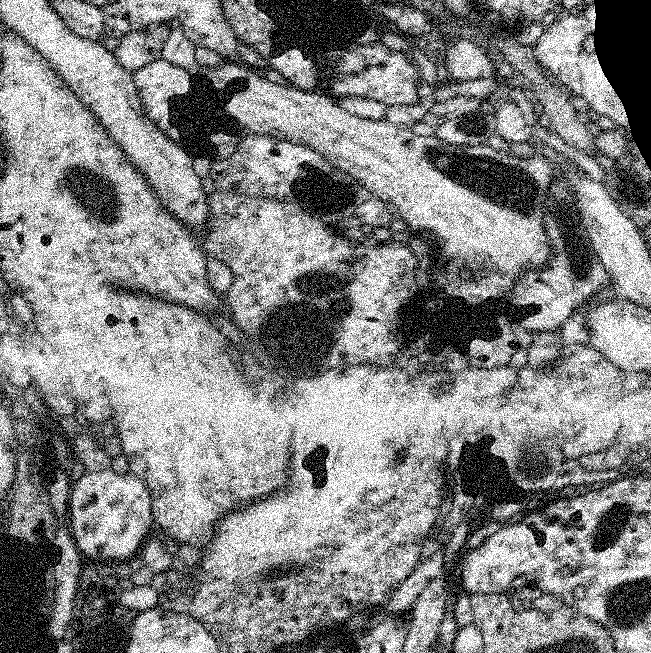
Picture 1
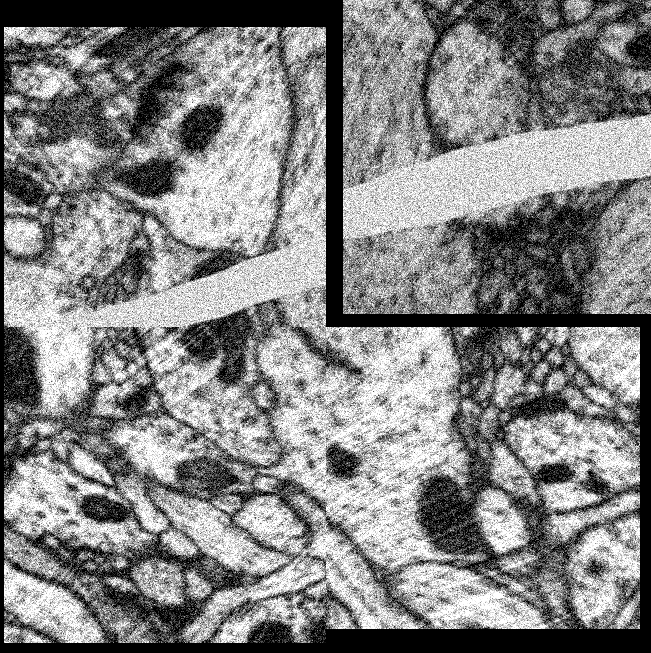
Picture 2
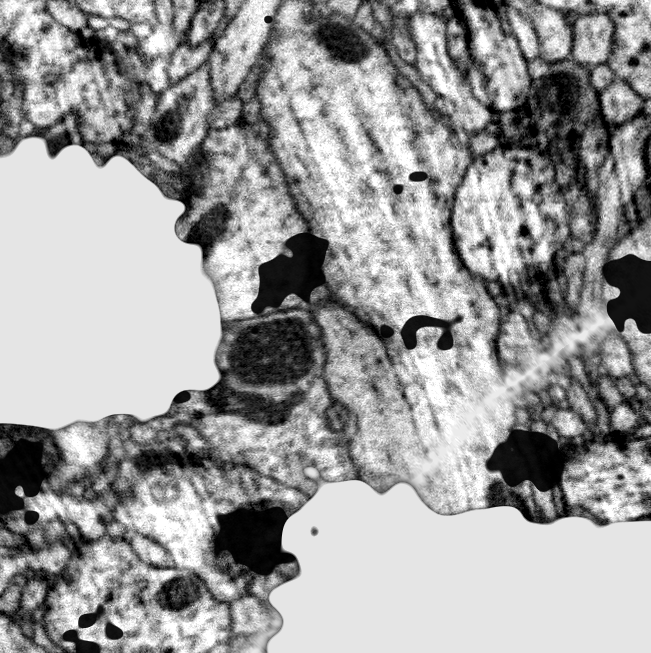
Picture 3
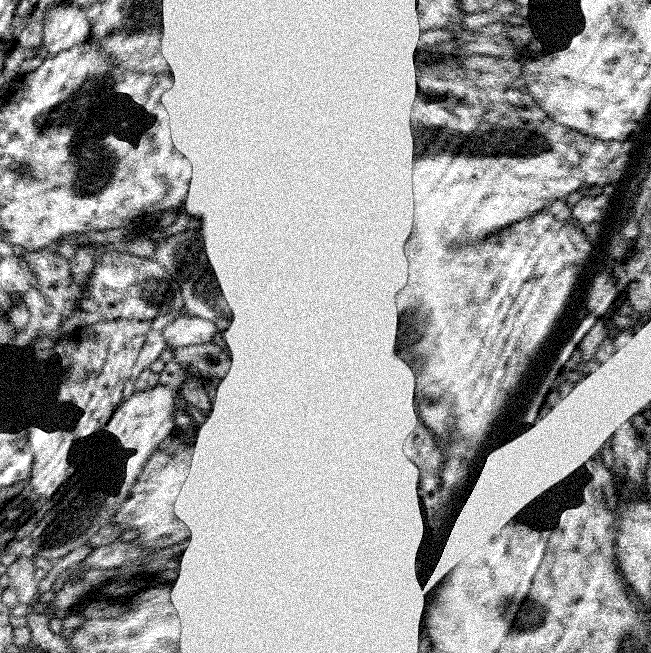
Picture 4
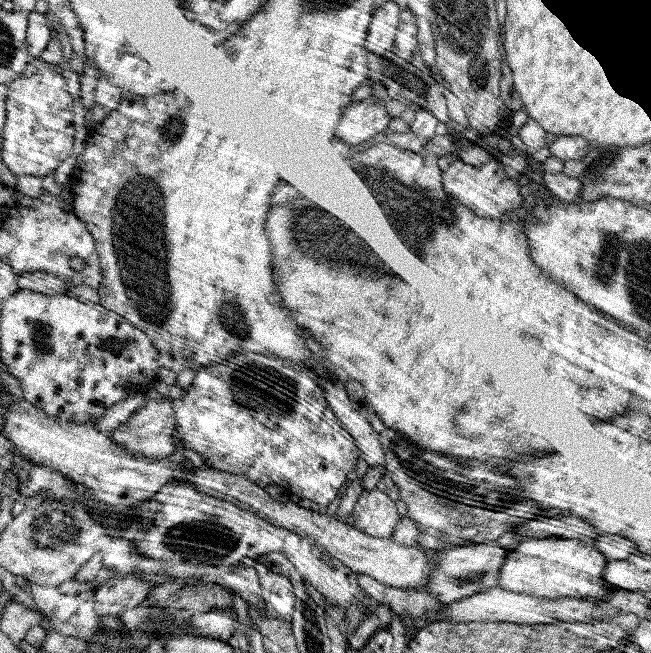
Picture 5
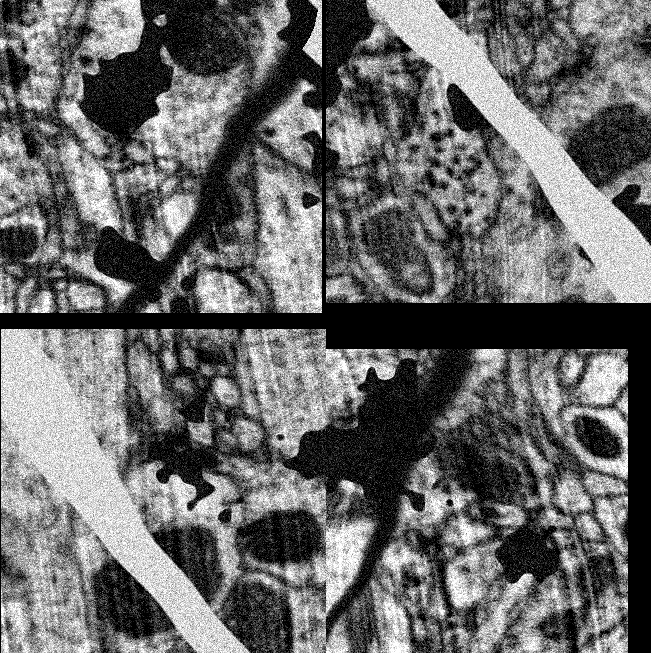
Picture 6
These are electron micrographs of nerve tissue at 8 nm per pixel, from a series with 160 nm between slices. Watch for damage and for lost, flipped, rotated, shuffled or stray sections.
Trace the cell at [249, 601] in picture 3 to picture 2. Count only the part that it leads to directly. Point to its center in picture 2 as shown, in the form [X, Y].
[175, 544]

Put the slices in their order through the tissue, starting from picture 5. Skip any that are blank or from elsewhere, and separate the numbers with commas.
5, 6, 4, 1, 2, 3

